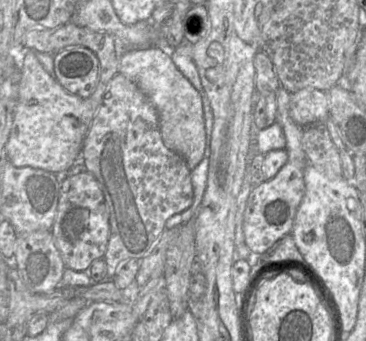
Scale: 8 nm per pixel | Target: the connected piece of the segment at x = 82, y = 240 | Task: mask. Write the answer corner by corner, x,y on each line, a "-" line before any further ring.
77,158
74,165
66,171
59,172
67,172
70,176
66,176
61,182
57,210
50,231
66,268
87,271
94,260
104,257
107,249
110,224
104,194
95,176
85,169
82,158

